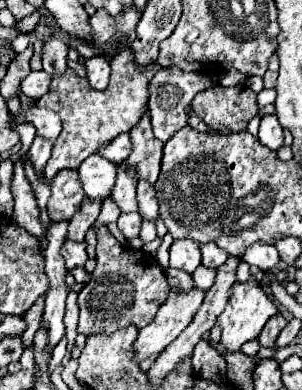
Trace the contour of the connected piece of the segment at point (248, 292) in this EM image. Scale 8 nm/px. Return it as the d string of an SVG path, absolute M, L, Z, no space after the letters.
M250 278L246 282L236 282L234 284L234 294L228 300L226 310L218 316L218 326L222 328L222 344L226 346L228 352L240 350L240 346L248 340L258 338L260 330L264 328L264 324L278 314L276 304L266 296L266 292L260 288L256 278Z

